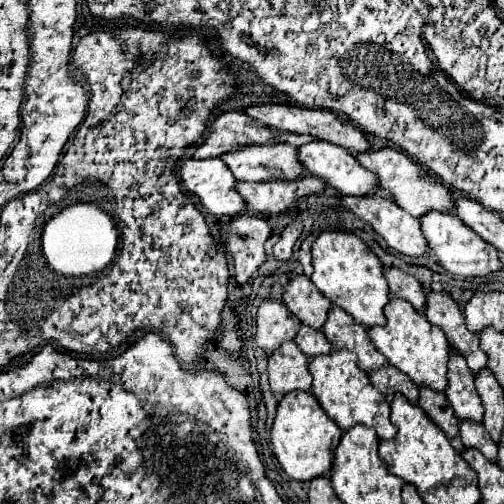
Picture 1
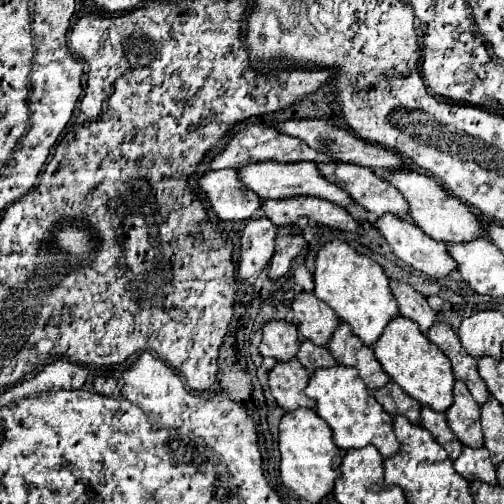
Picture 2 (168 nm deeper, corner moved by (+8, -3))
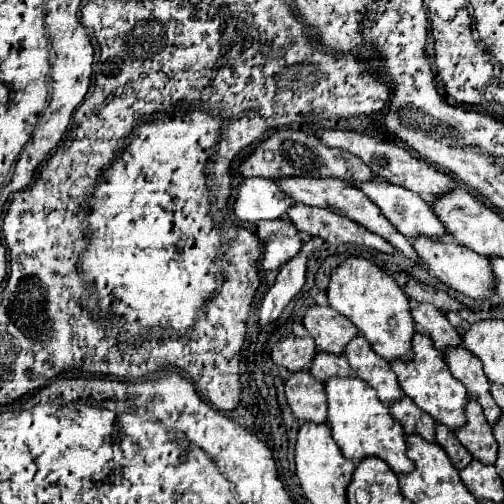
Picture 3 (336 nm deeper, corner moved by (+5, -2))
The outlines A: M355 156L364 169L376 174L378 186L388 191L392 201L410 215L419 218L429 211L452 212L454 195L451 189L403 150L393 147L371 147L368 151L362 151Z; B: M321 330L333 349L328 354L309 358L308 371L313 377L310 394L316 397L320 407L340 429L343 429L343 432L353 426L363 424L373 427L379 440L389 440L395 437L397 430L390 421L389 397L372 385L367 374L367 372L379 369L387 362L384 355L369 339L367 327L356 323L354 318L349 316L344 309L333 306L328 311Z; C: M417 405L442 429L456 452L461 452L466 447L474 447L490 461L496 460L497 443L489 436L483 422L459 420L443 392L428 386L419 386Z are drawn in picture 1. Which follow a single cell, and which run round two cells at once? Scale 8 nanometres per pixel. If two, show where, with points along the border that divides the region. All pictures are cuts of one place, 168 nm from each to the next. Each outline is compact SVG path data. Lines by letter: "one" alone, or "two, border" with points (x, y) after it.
A: one
B: two, border (333, 349), (347, 348), (356, 355), (357, 364), (367, 371)
C: two, border (460, 420), (458, 432), (464, 447)

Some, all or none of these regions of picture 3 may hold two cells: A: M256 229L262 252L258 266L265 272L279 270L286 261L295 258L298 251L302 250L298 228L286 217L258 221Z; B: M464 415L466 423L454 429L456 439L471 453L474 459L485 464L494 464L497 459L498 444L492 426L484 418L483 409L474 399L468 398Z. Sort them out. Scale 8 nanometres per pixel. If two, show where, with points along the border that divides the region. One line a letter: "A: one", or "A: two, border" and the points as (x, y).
A: one
B: one

